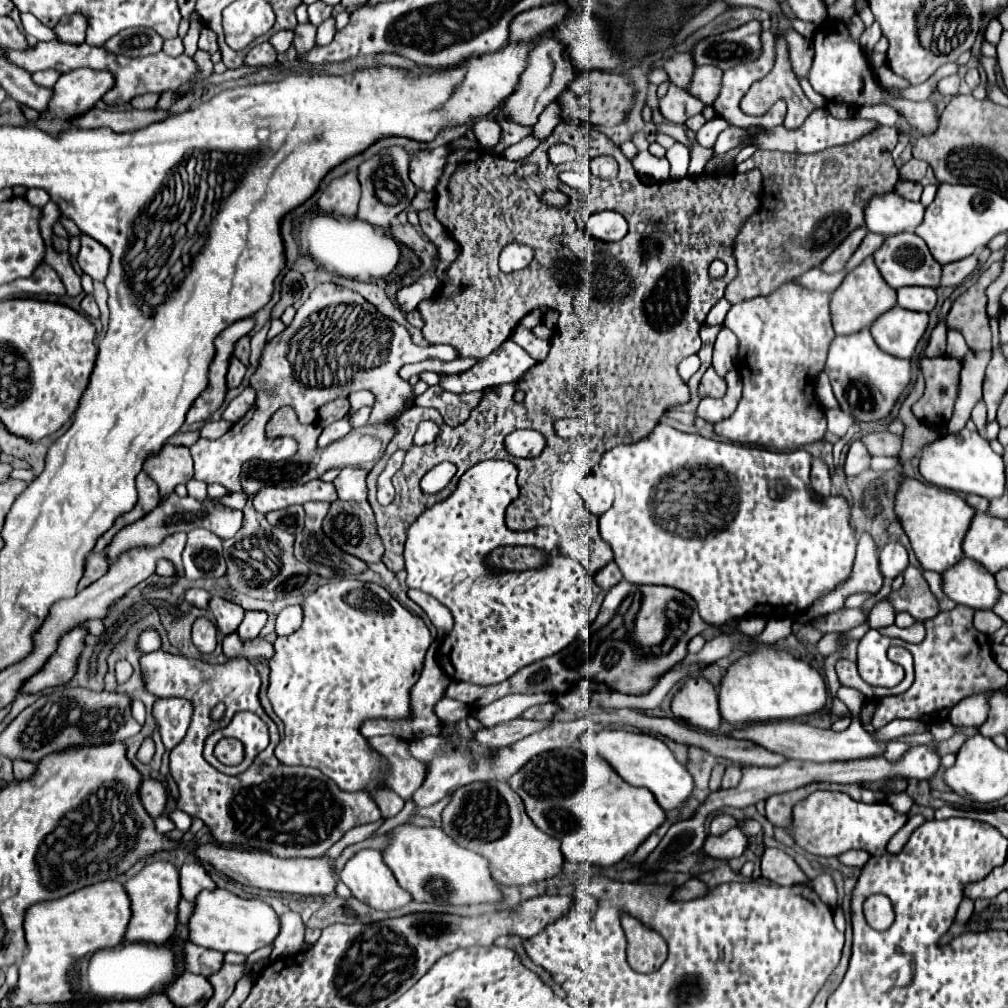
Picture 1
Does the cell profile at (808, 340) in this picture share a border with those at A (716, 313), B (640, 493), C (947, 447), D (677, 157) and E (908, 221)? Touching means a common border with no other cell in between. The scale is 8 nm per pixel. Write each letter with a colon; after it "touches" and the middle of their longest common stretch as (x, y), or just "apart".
A: touches (726, 314)
B: touches (783, 450)
C: apart
D: apart
E: apart

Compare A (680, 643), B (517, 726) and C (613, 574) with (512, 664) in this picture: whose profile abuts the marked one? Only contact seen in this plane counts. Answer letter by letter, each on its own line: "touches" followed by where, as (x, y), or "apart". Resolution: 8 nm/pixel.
A: touches (595, 617)
B: apart
C: touches (598, 585)

